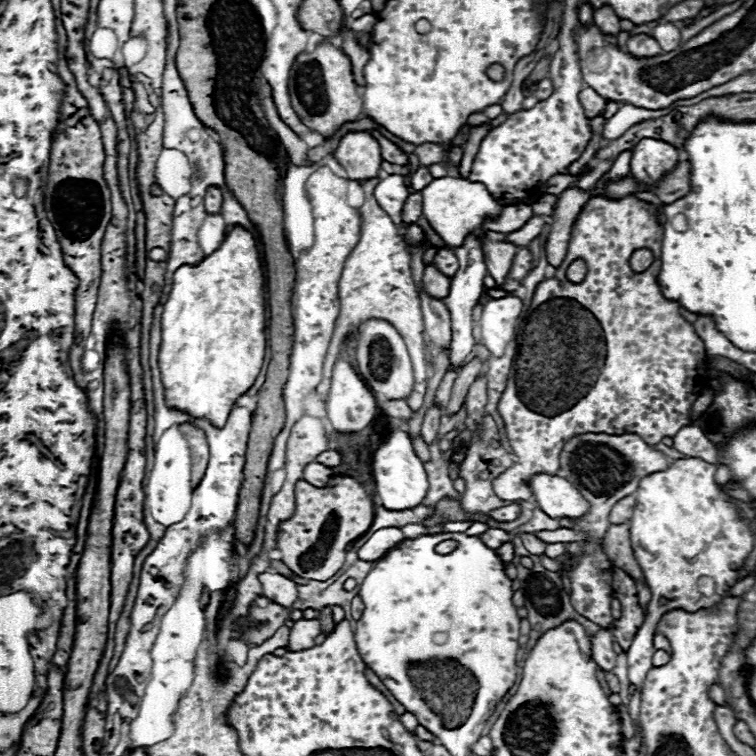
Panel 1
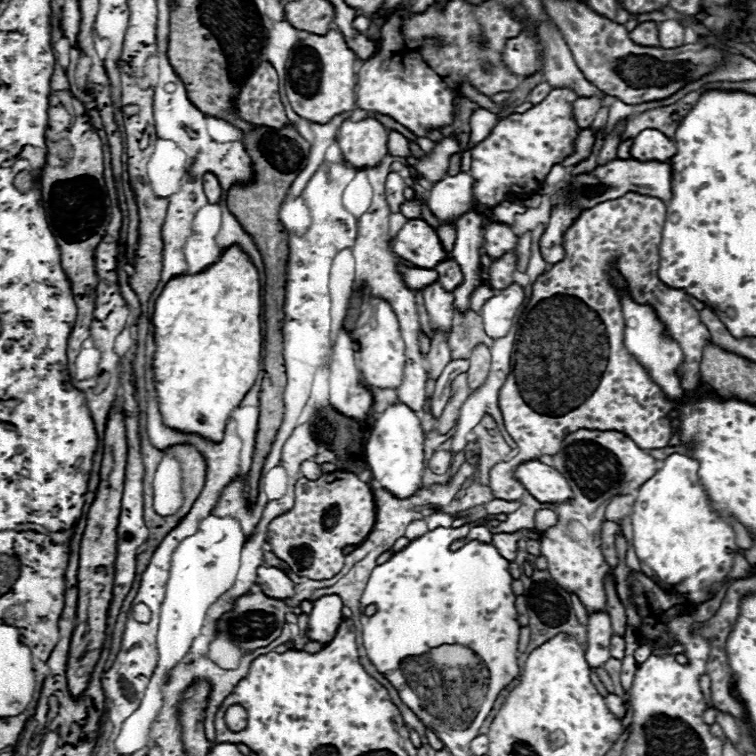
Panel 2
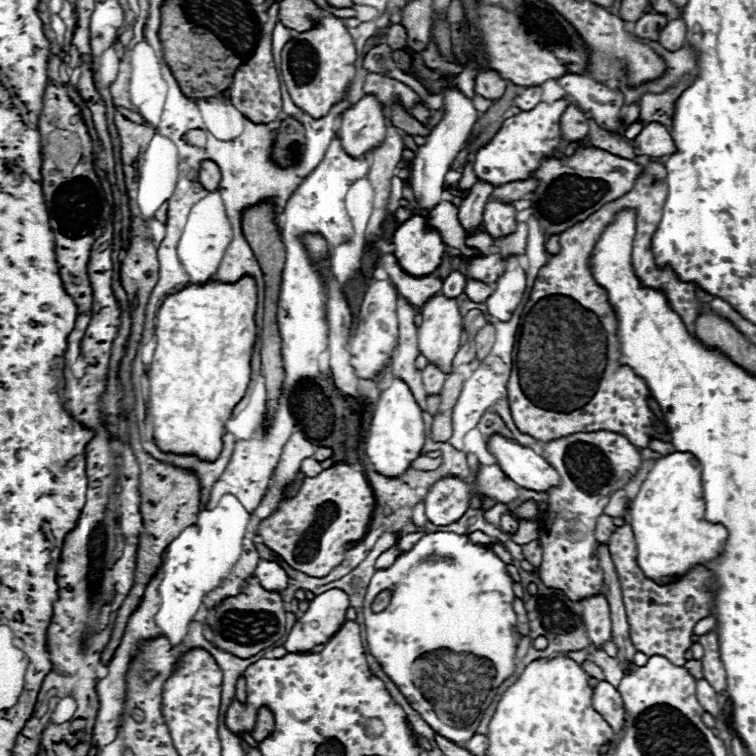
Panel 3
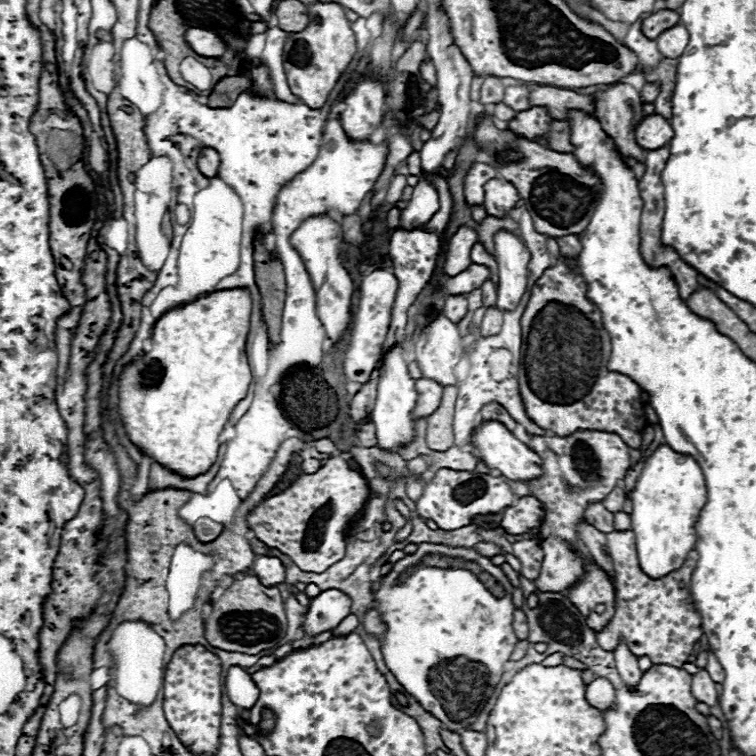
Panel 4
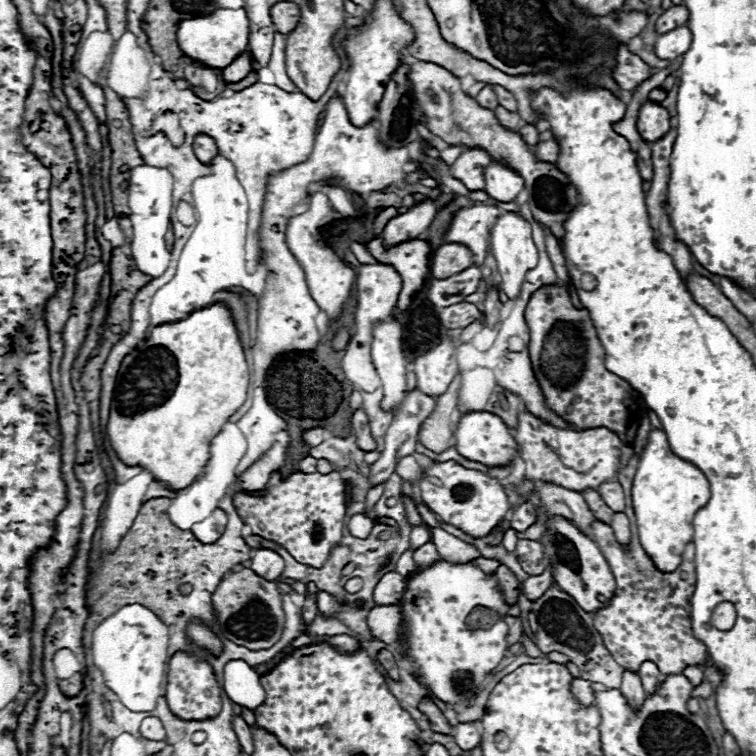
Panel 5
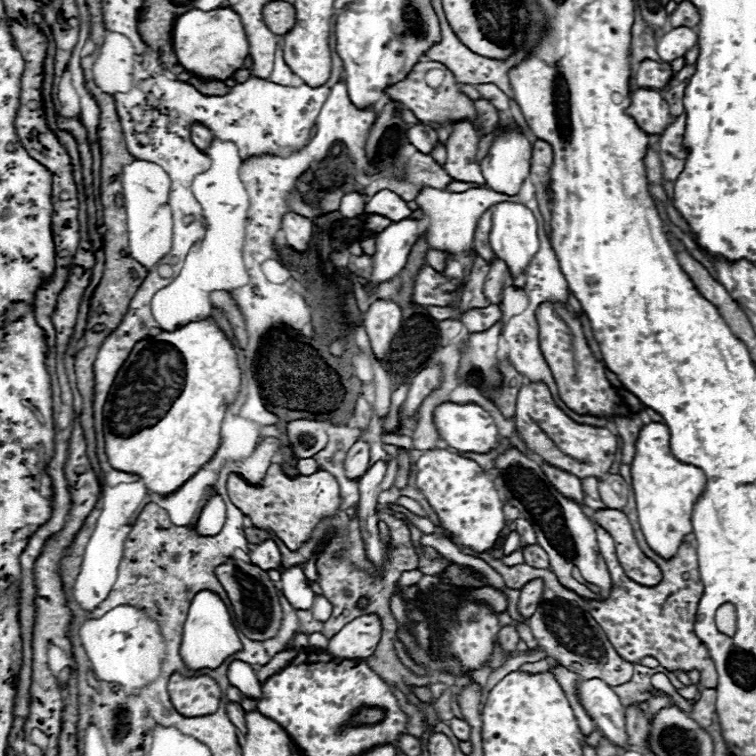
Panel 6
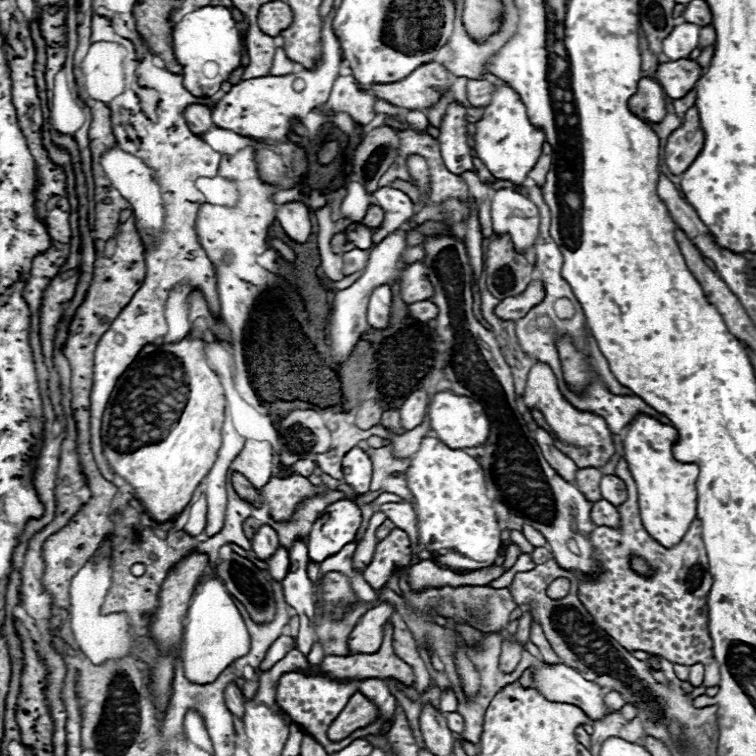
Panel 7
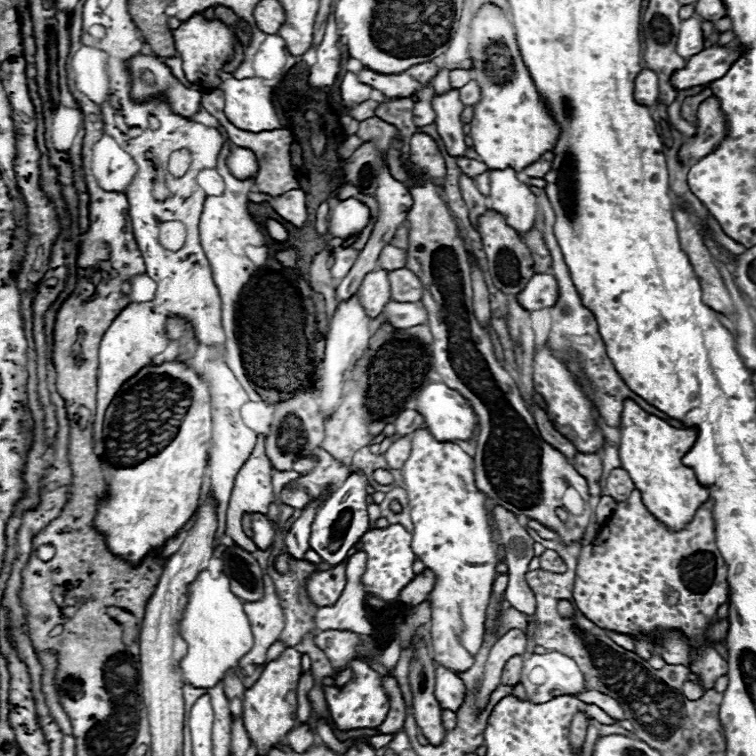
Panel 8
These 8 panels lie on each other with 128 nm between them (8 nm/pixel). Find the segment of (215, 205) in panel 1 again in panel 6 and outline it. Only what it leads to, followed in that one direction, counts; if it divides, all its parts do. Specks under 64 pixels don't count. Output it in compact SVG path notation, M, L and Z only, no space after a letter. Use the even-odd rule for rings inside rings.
M196 122L194 126L192 126L192 132L190 132L190 136L192 136L192 142L194 142L194 146L196 148L200 148L200 150L206 150L208 148L208 144L212 142L212 132L204 126L204 124L200 124L200 122Z

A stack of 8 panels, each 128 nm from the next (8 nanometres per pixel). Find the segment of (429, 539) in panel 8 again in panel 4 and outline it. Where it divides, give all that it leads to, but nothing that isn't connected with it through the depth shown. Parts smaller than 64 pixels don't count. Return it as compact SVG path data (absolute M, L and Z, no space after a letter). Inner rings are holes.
M442 468L434 474L434 478L424 486L422 496L416 502L416 512L422 520L434 520L442 530L456 530L460 526L468 526L472 518L484 514L496 514L506 506L512 506L516 496L512 488L504 482L504 476L494 478L490 474L476 474L466 470L450 470Z

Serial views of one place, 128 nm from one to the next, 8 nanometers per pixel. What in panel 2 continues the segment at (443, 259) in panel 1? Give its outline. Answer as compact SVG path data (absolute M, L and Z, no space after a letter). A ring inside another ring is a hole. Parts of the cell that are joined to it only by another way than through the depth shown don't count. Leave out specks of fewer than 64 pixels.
M448 258L448 260L444 260L444 262L440 262L436 268L434 268L436 272L438 272L438 282L440 282L440 286L444 288L444 290L454 290L456 286L460 286L462 284L462 270L460 270L460 266L452 260L452 258Z

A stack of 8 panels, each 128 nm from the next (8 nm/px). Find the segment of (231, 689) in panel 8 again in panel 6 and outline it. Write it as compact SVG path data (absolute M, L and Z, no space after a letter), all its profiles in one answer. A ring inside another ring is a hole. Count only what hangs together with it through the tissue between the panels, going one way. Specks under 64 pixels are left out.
M228 702L226 704L226 712L228 712L228 718L230 718L230 722L242 732L242 734L246 734L246 720L244 720L244 708L240 706L240 704L236 704L236 702Z

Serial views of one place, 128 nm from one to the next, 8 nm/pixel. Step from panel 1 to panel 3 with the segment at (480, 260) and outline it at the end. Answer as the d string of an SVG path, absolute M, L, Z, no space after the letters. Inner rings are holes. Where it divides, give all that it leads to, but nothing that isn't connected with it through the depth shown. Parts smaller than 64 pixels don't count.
M476 180L474 186L468 190L468 196L460 202L458 220L464 226L464 230L470 232L470 236L474 236L478 232L478 226L482 224L486 200L490 198L492 192L494 192L494 186L490 186L490 182Z

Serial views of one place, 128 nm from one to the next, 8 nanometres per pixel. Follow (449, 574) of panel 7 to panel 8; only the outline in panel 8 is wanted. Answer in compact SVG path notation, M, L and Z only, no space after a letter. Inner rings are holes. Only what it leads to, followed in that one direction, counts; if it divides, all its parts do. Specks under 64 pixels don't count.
M426 570L424 574L416 576L416 578L402 590L400 602L406 604L406 608L412 608L412 606L416 606L416 604L422 604L422 602L428 598L432 586L434 586L434 574L432 574L430 570Z

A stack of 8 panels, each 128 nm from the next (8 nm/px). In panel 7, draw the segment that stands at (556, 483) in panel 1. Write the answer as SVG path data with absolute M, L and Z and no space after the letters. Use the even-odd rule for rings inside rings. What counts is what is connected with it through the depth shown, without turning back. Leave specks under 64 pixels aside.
M436 392L432 402L428 404L428 418L430 418L430 428L436 432L436 438L446 444L448 448L474 448L486 442L488 432L490 432L490 420L484 412L484 408L468 398L468 396L458 396L452 392Z

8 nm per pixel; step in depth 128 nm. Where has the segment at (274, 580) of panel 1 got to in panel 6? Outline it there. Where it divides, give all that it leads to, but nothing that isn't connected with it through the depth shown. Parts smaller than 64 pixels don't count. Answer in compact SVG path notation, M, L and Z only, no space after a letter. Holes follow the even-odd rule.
M272 538L256 544L256 548L250 552L250 562L260 566L262 570L272 570L272 568L278 568L280 562L282 562L282 556L280 556L280 550L276 546L276 542Z

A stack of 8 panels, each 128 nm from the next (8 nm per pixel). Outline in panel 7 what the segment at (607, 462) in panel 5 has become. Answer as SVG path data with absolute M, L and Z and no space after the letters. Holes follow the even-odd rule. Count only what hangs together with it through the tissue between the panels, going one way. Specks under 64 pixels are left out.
M536 362L536 364L532 366L532 370L530 370L530 374L528 374L526 390L524 390L524 400L526 400L526 406L538 408L538 410L544 414L544 418L546 418L546 422L548 422L552 434L554 434L560 442L578 446L578 448L588 456L588 462L592 462L594 468L604 466L604 464L612 458L612 454L614 454L614 442L612 442L612 432L608 430L606 422L604 422L600 416L596 416L596 414L578 412L578 410L562 396L560 388L558 388L558 380L556 380L556 376L554 376L554 372L552 372L550 366L546 366L546 364L542 364L542 362Z

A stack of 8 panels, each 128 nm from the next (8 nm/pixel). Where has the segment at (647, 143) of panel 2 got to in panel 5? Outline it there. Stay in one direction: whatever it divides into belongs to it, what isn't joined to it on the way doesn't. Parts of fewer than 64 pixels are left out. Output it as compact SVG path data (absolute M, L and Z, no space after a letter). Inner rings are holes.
M646 100L638 112L638 132L644 140L656 142L670 130L670 114L658 102Z

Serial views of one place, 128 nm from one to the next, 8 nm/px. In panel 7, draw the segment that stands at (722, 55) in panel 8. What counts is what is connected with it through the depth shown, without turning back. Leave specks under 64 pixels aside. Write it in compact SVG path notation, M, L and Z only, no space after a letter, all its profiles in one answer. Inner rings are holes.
M682 58L676 62L660 64L654 80L660 82L660 86L666 90L670 98L682 98L694 88L694 84L702 74L704 74L704 68L696 60Z

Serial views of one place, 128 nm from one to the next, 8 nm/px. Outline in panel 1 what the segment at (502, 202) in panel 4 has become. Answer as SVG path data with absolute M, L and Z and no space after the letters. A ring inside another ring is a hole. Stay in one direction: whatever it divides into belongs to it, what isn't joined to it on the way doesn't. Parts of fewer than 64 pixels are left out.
M482 238L482 252L484 252L486 268L500 288L510 272L510 266L512 266L512 260L514 260L514 254L518 252L518 248L506 240L492 242L490 238Z

